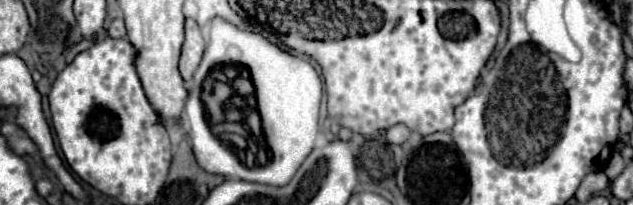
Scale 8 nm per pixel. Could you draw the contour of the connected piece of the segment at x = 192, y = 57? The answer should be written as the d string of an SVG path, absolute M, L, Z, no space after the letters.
M186 18L186 40L182 44L182 56L180 56L180 74L184 80L192 80L202 60L202 48L204 40L200 26L192 18Z

